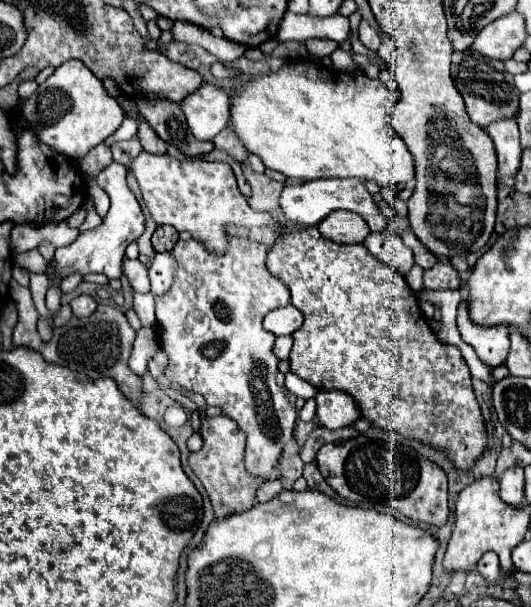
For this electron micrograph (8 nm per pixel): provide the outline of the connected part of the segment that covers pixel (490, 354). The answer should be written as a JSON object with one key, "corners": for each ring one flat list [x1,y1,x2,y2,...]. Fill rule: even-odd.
{"corners":[[461,301,457,312,457,327,461,338,469,343,477,357,489,365,501,365,509,353,509,327,497,325,497,327,479,327,473,325,467,317,467,305]]}

